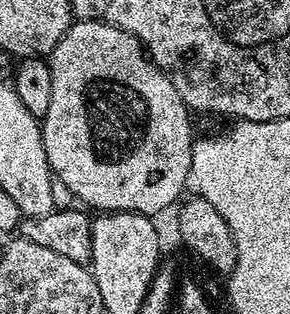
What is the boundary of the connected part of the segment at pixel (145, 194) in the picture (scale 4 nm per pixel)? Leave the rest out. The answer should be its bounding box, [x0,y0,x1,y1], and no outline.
[41,20,195,218]

